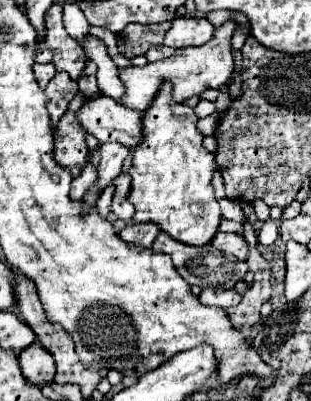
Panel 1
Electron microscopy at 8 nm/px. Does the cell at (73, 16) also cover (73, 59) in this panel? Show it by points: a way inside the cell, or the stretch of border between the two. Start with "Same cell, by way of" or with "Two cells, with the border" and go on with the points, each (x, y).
Two cells, with the border (63, 5), (64, 28), (72, 38), (75, 38), (79, 43), (81, 43)

